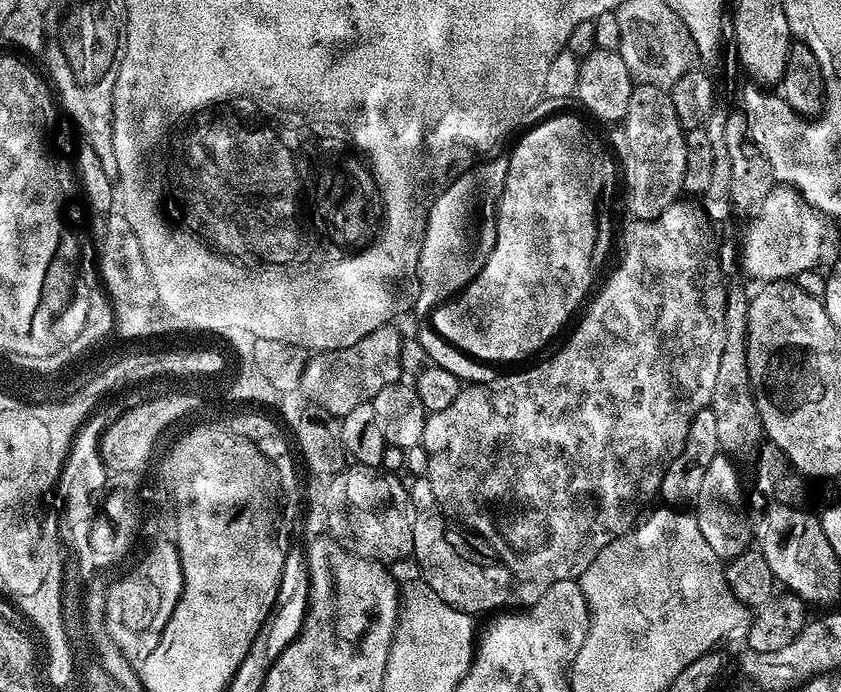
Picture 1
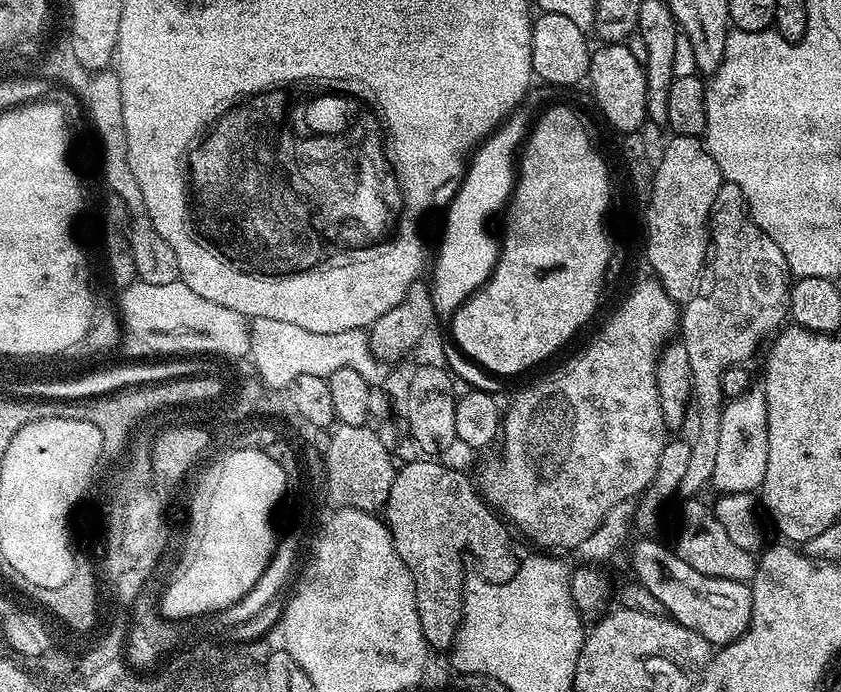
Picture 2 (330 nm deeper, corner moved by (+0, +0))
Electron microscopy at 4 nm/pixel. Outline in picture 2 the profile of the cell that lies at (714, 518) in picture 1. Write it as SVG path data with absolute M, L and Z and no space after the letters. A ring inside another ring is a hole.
M753 386L740 396L733 396L722 410L722 426L718 430L718 454L710 481L717 493L755 493L766 478L768 457L768 411L764 389Z

